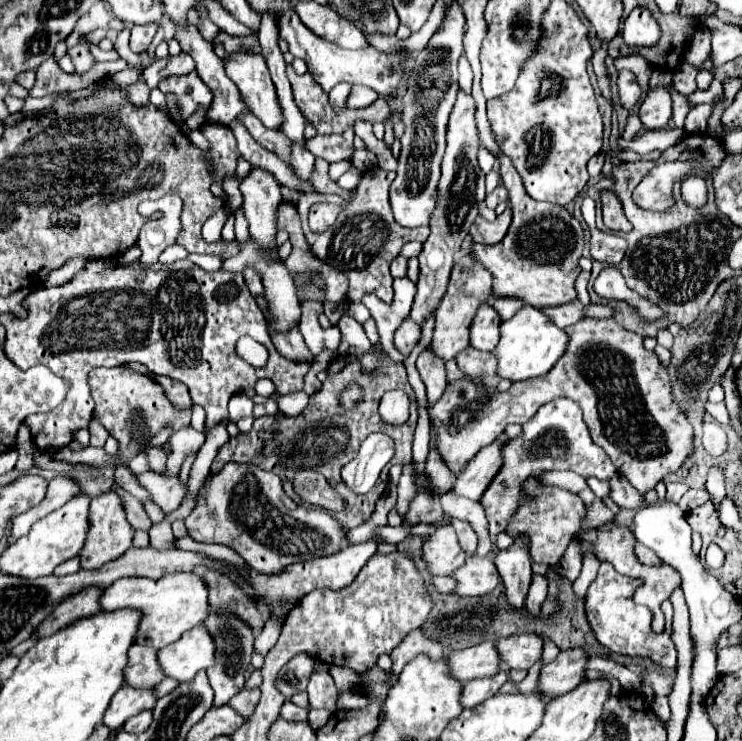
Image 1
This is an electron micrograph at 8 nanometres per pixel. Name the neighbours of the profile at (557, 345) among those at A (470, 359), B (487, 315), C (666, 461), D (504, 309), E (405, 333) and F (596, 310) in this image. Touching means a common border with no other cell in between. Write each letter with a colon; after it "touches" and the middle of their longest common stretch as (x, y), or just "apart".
A: touches (496, 364)
B: touches (499, 336)
C: touches (553, 365)
D: touches (513, 315)
E: apart
F: apart

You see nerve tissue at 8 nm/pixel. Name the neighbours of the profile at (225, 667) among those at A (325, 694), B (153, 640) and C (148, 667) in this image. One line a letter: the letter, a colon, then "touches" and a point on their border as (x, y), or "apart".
A: apart
B: touches (206, 616)
C: apart

